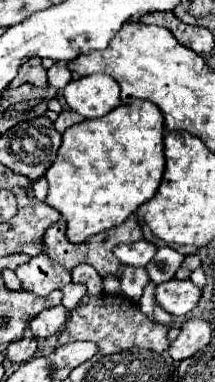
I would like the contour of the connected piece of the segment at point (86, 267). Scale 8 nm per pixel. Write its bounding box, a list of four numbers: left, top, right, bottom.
[72,264,104,296]

